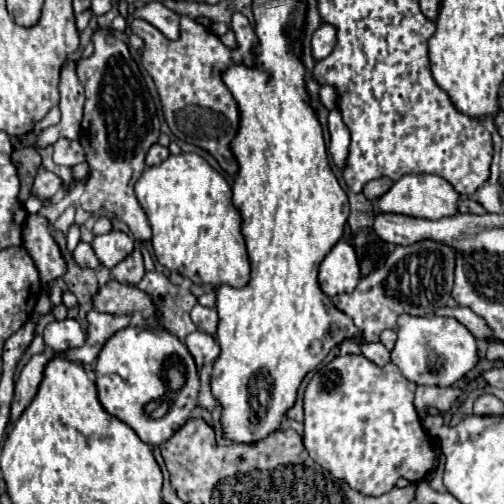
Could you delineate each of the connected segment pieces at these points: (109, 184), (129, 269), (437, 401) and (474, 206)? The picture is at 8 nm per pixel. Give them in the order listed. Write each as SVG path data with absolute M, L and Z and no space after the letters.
M102 29L94 33L92 41L94 55L80 59L76 67L76 75L86 95L80 143L90 167L80 205L90 213L106 209L112 219L128 225L136 241L144 243L152 239L152 229L146 213L136 199L134 183L144 173L144 159L148 149L158 141L160 119L156 115L156 107L148 93L144 77L128 53L128 45L116 41L108 31Z
M136 247L124 261L120 261L112 271L112 277L118 283L126 283L126 285L138 285L140 279L144 277L146 269L144 269L144 261L142 261L142 253Z
M418 387L416 389L416 411L418 415L424 419L426 417L426 409L434 407L440 413L450 411L450 407L456 403L456 399L460 397L460 389L458 387Z
M464 197L464 199L458 203L458 211L460 211L460 213L472 213L472 215L484 215L484 213L486 213L486 209L484 209L478 201L468 199L468 197Z

